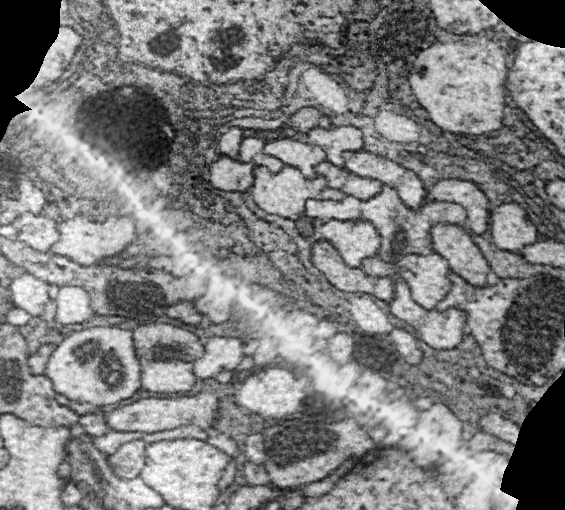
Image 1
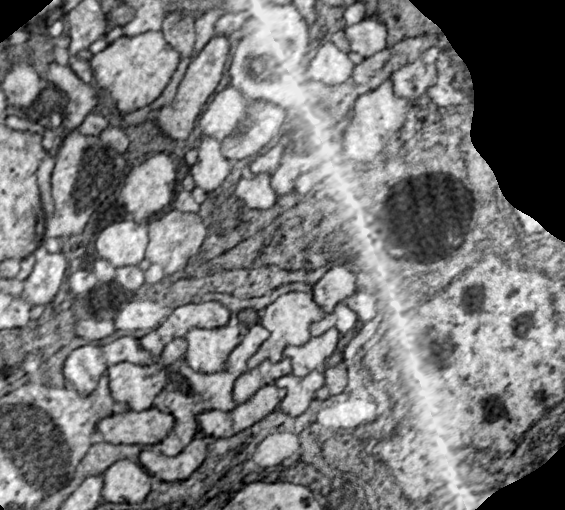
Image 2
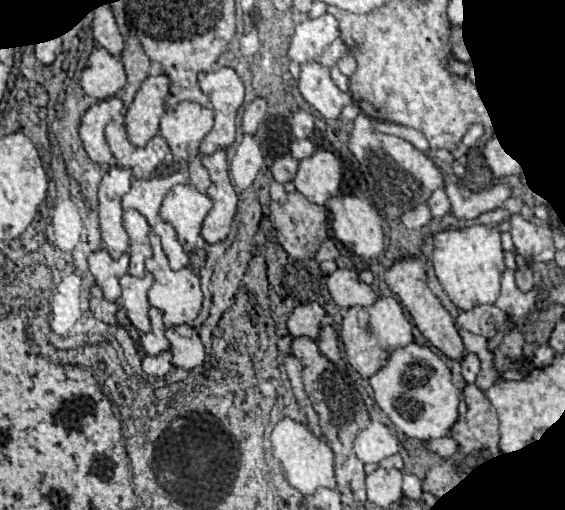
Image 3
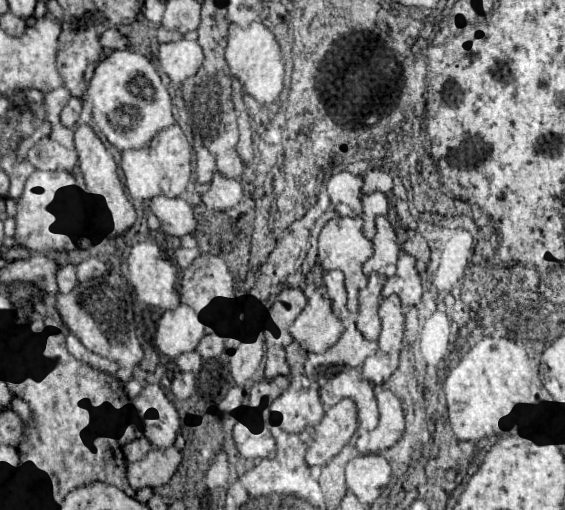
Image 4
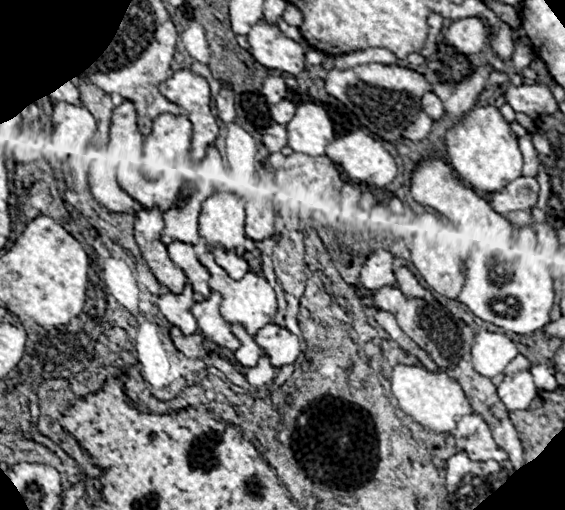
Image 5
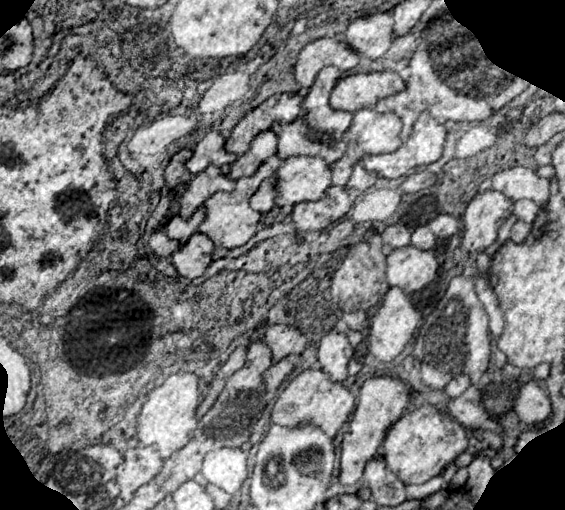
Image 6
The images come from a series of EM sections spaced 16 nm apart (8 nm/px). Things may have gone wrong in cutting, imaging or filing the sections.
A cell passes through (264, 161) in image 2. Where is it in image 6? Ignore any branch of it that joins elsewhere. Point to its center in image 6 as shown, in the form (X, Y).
(274, 375)

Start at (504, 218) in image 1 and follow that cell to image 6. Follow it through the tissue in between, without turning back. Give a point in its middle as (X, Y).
(371, 35)

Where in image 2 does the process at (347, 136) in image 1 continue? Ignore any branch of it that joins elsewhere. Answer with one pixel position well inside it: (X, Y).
(300, 392)

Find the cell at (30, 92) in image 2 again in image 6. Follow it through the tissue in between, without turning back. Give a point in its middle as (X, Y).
(532, 406)

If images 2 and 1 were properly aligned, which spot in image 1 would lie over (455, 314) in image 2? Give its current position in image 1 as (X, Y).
(188, 48)

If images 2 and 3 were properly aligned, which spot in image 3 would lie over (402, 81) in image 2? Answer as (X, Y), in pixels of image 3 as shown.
(329, 499)

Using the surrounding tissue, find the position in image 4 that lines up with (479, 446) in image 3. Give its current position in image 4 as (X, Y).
(79, 33)

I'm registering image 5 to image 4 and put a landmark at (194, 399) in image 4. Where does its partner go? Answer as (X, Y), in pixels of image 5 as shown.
(257, 85)

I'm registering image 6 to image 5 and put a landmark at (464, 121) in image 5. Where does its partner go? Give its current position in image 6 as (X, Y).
(447, 419)

